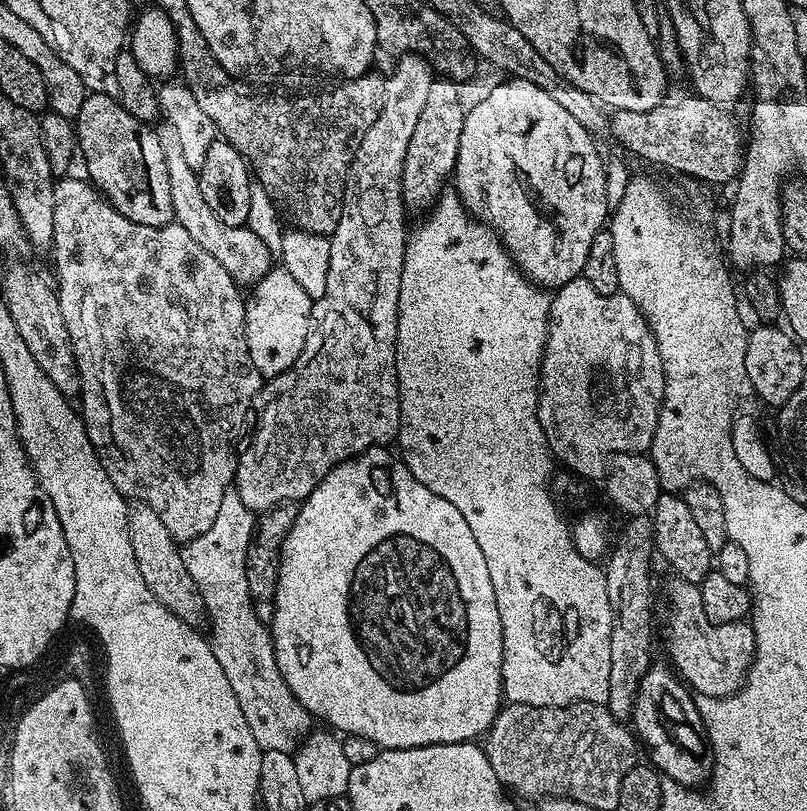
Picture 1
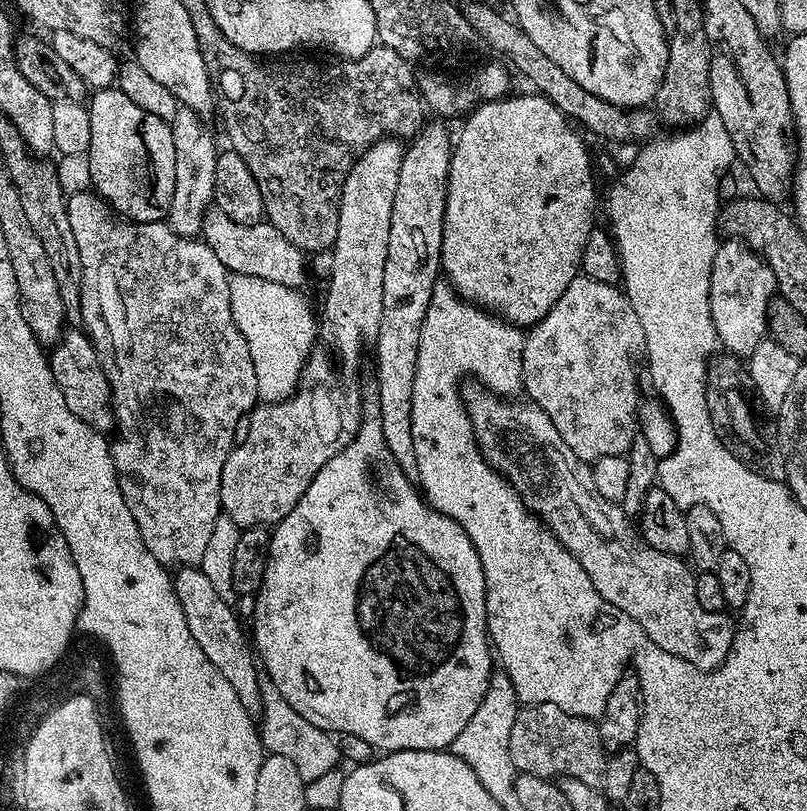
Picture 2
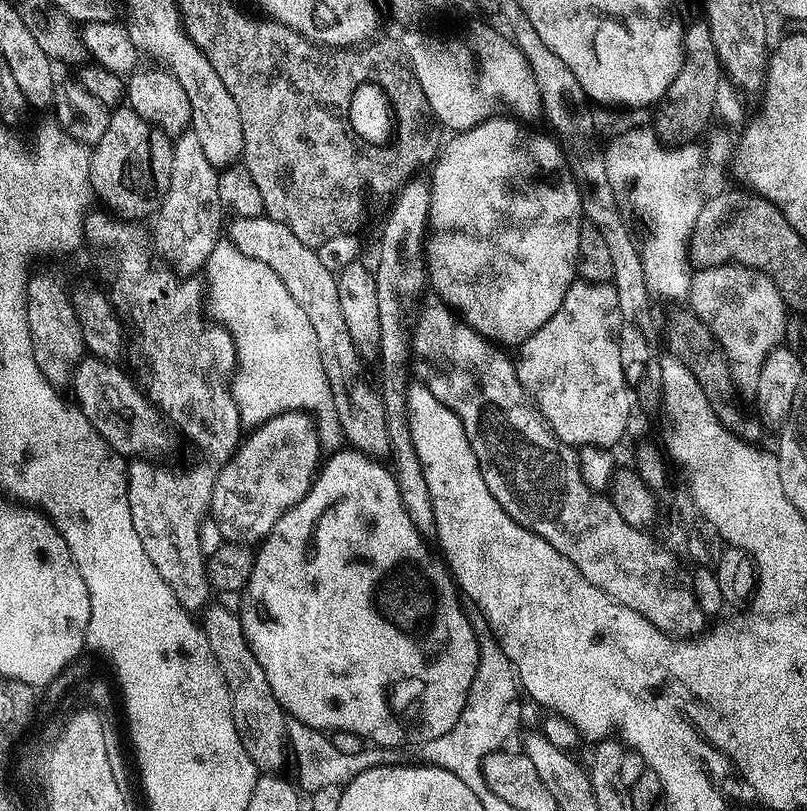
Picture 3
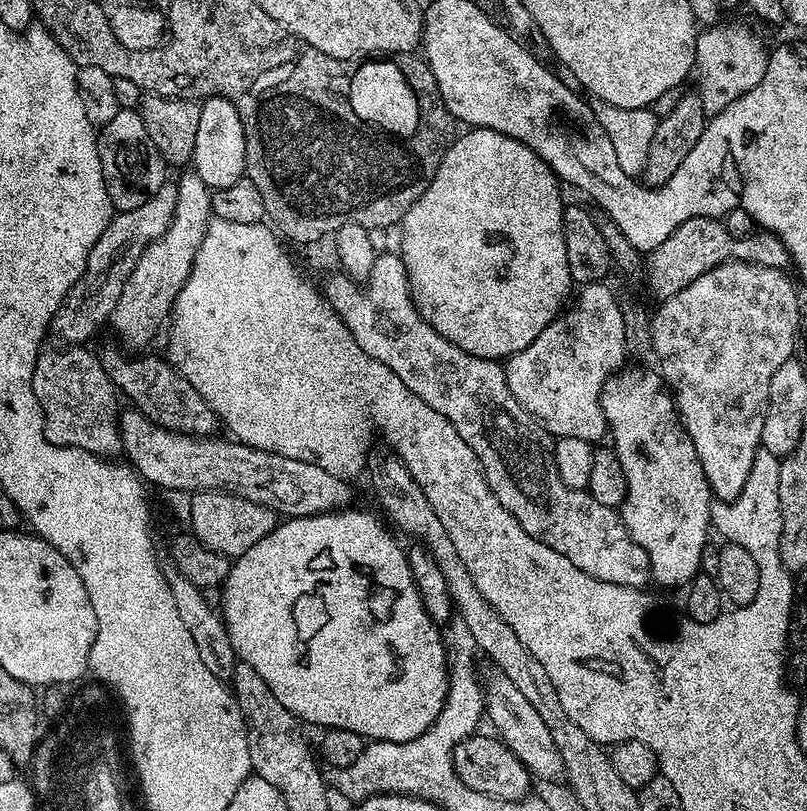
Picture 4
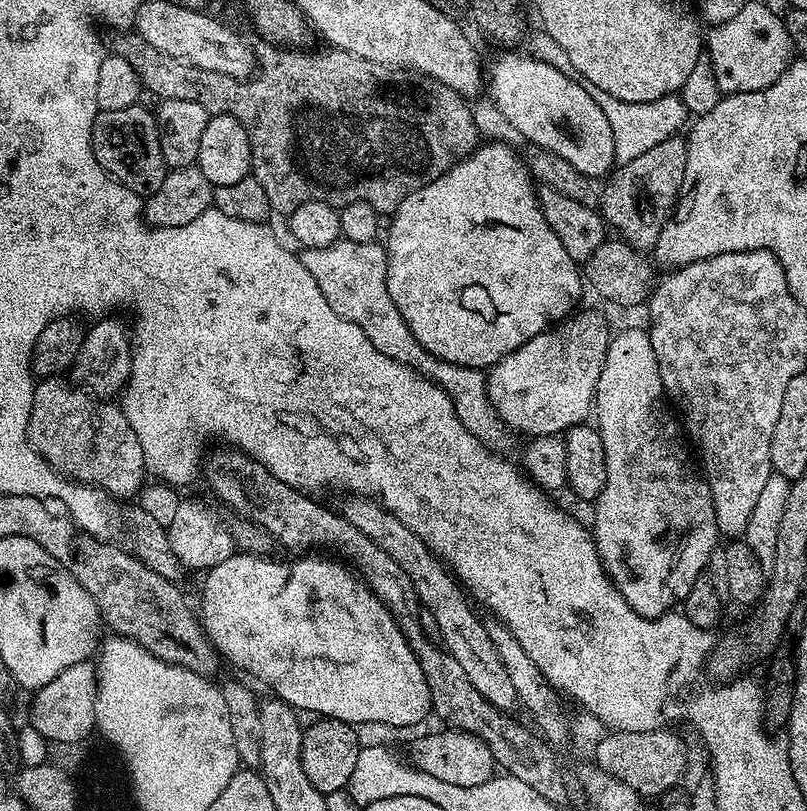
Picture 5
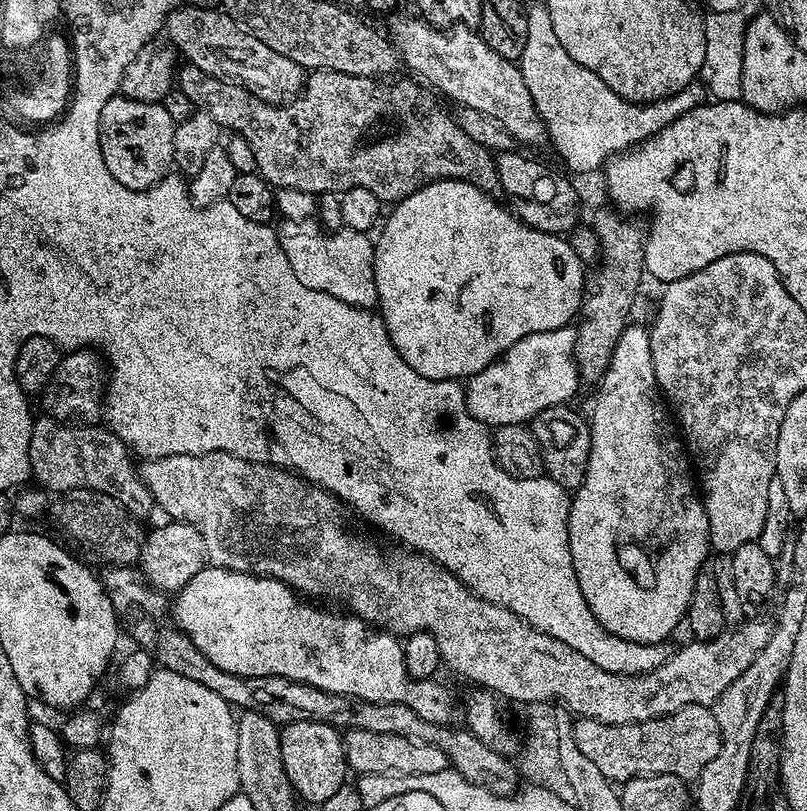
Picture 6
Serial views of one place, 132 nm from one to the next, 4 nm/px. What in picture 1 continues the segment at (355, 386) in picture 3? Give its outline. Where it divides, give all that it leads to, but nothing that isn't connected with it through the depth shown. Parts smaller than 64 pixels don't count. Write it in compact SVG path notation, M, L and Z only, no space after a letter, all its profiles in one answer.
M164 122L159 125L158 131L162 142L162 154L166 158L166 172L170 174L170 202L175 223L180 224L182 230L188 231L190 238L194 238L194 242L198 242L198 246L202 246L206 254L211 254L222 265L222 270L230 274L236 285L255 286L274 264L266 242L262 242L262 238L258 238L258 234L254 234L247 226L226 226L226 222L214 218L214 210L210 210L210 206L206 206L202 198L202 186L197 169L192 168L190 162L186 162L182 155L182 145L178 142L174 126Z

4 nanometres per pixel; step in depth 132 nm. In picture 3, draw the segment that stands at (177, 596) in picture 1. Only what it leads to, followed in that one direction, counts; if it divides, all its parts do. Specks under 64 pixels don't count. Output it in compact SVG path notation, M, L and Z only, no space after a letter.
M215 604L203 609L202 627L206 642L210 642L210 650L214 650L214 662L218 662L222 678L230 690L230 706L238 738L242 738L242 746L246 746L246 754L250 754L257 770L264 774L279 773L280 767L290 760L289 717L278 698L274 698L274 690L270 690L270 682L266 682L266 674L262 666L258 666L258 658L254 658L254 650L250 650L246 642L239 615Z

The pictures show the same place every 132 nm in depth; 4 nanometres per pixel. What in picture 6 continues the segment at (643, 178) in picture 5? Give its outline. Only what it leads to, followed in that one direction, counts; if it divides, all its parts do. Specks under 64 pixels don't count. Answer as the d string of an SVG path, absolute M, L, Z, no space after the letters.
M615 207L600 208L590 219L590 226L600 243L599 259L596 269L591 269L586 280L584 302L578 313L576 328L576 369L580 371L581 381L585 385L595 385L604 377L610 358L616 349L622 330L628 327L632 312L632 303L636 300L636 291L640 288L640 279L645 279L644 241L646 232L635 224L635 219L621 214Z

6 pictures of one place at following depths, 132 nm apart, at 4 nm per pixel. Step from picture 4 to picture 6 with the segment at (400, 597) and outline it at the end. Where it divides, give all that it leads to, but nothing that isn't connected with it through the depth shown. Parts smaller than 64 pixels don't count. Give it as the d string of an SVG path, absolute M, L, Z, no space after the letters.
M205 566L198 574L194 574L194 578L190 578L190 582L186 582L186 586L175 593L174 603L170 608L170 615L177 628L181 628L188 637L190 642L194 642L194 646L198 646L198 650L202 654L206 654L206 658L210 658L210 662L214 662L214 666L218 666L220 670L226 670L230 674L238 674L239 676L281 676L282 678L290 678L294 682L309 684L318 690L326 690L330 694L342 694L350 698L358 698L366 702L384 702L386 704L405 704L410 706L410 710L422 718L426 718L426 722L434 722L435 724L453 723L452 715L457 715L458 704L452 701L452 692L444 684L439 684L439 679L430 680L414 680L406 678L404 671L404 646L403 643L393 633L385 632L371 624L367 620L360 619L359 616L351 614L341 614L339 611L327 612L324 608L315 608L315 603L309 602L307 599L301 598L293 589L281 580L273 580L271 576L251 576L245 572L235 572L234 570L226 570L225 568L213 568Z

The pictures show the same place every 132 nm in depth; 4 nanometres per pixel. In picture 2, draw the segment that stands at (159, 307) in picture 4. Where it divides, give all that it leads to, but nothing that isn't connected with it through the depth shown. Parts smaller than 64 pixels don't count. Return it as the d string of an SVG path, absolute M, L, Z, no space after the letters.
M177 107L176 116L170 121L174 138L174 198L168 211L166 222L179 236L201 235L204 227L204 214L213 203L214 166L218 147L208 133L205 121L199 114L185 107Z

